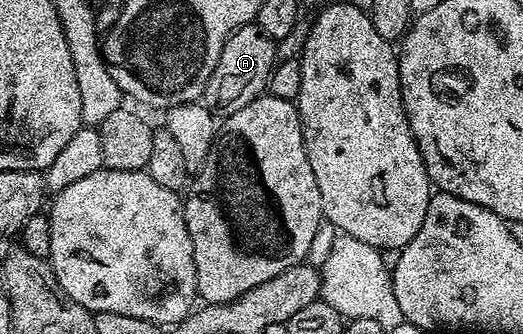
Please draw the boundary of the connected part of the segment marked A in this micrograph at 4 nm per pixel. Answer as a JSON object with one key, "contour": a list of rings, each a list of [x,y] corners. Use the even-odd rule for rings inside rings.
{"contour":[[[242,26],[237,28],[225,40],[225,48],[221,48],[221,56],[217,60],[217,68],[209,76],[209,80],[203,89],[202,105],[211,109],[216,116],[226,116],[233,112],[241,112],[245,104],[249,104],[254,98],[260,97],[268,89],[271,71],[277,65],[275,56],[276,43],[265,32],[261,32],[258,26]]]}

